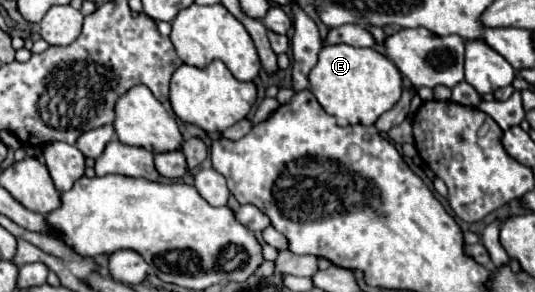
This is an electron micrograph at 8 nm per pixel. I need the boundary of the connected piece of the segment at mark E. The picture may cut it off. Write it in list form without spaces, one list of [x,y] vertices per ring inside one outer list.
[[[347,44],[323,46],[319,60],[309,72],[309,90],[319,104],[337,118],[339,126],[375,124],[381,114],[391,110],[403,92],[403,76],[397,66],[375,48],[355,48]]]

